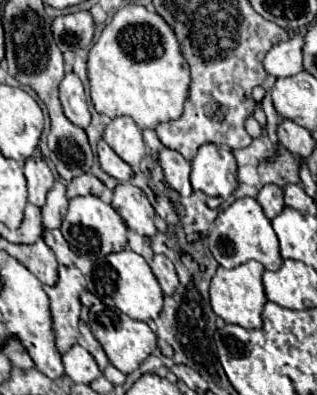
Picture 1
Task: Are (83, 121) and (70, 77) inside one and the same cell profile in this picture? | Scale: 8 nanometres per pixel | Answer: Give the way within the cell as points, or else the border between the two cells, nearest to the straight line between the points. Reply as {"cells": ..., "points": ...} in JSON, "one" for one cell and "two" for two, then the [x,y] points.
{"cells":"one","points":[[79,97]]}

